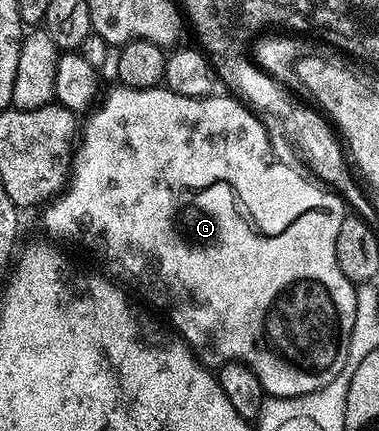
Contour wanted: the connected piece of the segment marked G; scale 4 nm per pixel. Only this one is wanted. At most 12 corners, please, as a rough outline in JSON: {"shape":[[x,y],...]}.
{"shape":[[114,86],[46,233],[266,396],[347,365],[346,200]]}

